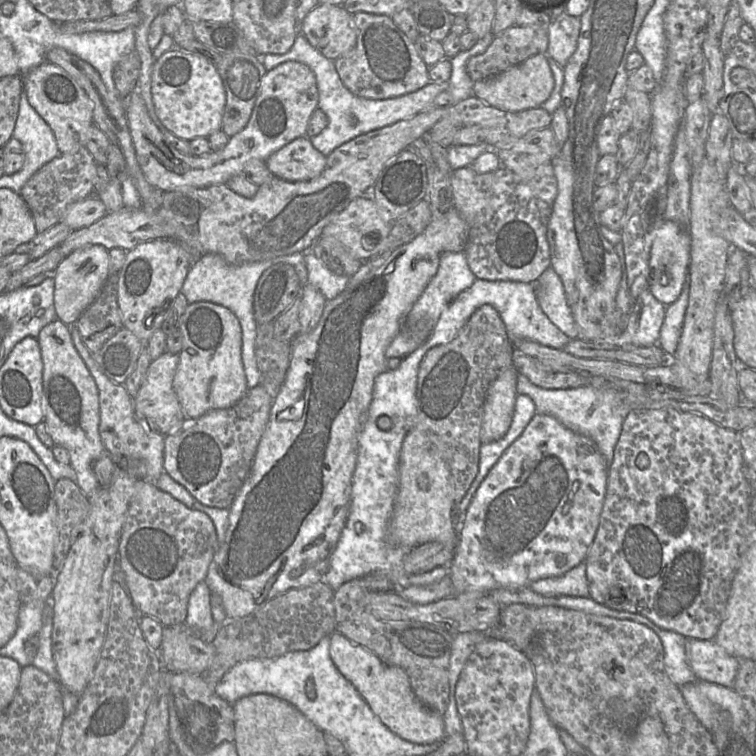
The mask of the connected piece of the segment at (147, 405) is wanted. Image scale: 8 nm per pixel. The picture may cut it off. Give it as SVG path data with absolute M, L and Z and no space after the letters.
M167 351L152 361L137 395L133 398L136 415L143 420L153 432L163 436L167 436L176 429L179 429L186 418L173 387L173 380L178 363L179 355L171 354Z

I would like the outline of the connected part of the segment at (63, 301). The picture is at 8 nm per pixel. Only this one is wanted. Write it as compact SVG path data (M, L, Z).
M101 245L76 250L65 257L54 272L54 307L59 320L65 324L78 321L96 300L109 275L109 251Z

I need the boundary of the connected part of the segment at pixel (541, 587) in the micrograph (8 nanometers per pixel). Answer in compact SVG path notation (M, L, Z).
M583 561L560 576L536 580L529 587L546 596L589 597L586 563Z

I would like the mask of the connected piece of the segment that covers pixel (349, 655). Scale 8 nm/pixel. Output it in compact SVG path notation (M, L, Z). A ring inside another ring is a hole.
M339 632L330 635L330 658L343 676L357 689L382 723L400 738L416 743L441 743L445 738L443 716L427 708L416 697L406 672L383 662L366 647Z

